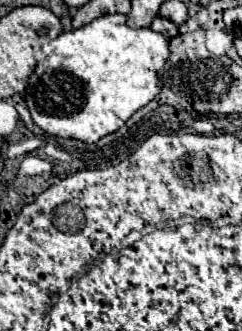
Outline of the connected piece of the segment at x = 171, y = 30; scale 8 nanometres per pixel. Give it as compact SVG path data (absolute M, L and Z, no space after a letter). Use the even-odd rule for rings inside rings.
M154 17L150 29L152 29L152 31L158 31L158 33L162 33L162 35L166 35L166 37L176 37L176 35L178 35L178 27L176 27L172 21L164 19L164 17Z

